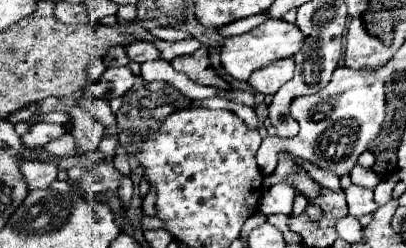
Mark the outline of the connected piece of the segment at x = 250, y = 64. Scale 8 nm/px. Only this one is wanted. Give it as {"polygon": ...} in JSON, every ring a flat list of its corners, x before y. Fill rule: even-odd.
{"polygon":[[268,20,246,34,224,38,224,42,220,46,220,62,226,70,226,74,230,74,238,80,248,80,248,76,254,70,266,66,268,62,294,56,302,48,302,42,304,42,304,34,294,24,288,24,284,20]]}

